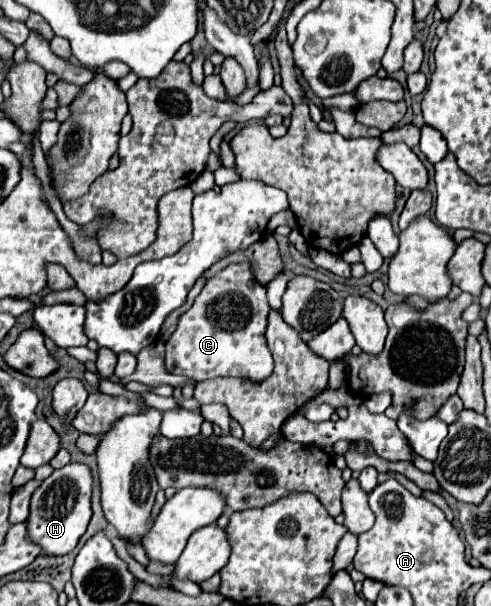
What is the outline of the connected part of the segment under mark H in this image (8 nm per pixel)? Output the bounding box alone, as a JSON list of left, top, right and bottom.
[28,463,92,555]

